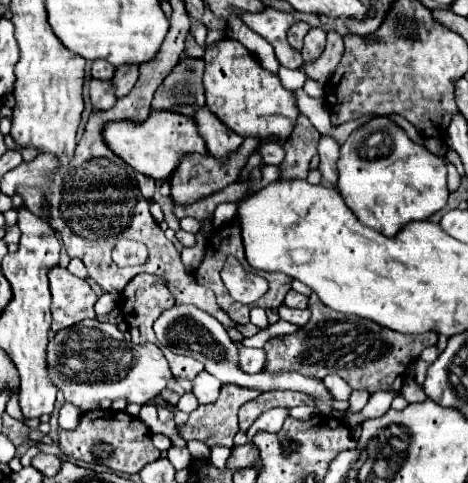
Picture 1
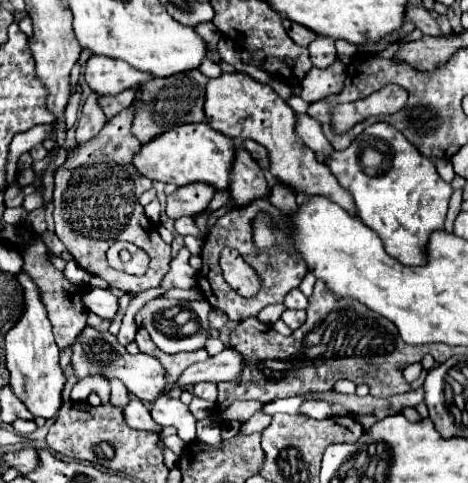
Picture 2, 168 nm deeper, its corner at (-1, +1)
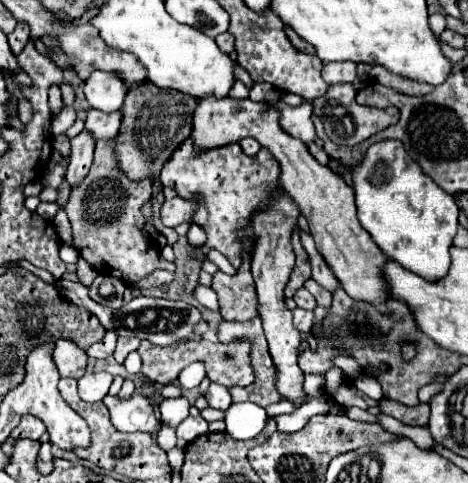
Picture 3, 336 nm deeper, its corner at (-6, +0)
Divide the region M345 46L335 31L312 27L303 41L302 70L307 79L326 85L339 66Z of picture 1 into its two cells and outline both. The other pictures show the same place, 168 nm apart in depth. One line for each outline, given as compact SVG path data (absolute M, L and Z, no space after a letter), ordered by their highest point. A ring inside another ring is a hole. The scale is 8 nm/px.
M312 27L303 41L301 56L303 63L311 63L317 60L318 57L324 52L327 44L327 30L322 27Z
M327 30L327 44L324 52L317 60L305 63L302 67L306 78L326 85L339 66L344 49L343 37L335 31Z

